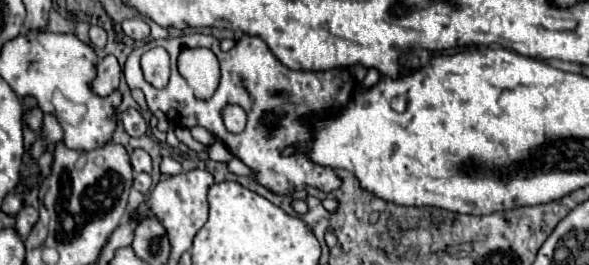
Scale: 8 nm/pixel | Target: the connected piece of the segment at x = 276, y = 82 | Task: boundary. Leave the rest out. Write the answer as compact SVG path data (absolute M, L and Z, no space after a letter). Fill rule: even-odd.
M185 34L177 38L167 38L167 40L151 40L135 48L125 62L123 74L129 88L143 90L147 106L151 110L163 110L175 126L181 126L181 128L203 126L215 138L219 138L235 158L239 158L245 166L253 170L253 178L263 188L275 194L291 196L299 190L305 190L307 186L315 186L325 194L331 194L341 186L341 176L333 168L315 164L309 158L309 150L315 140L313 124L317 120L335 116L339 110L343 110L357 88L357 80L347 68L337 68L337 74L335 70L325 70L325 72L289 70L275 58L269 46L265 46L265 42L257 36L243 34L241 40L237 40L229 52L223 52L219 48L219 40L213 36ZM155 46L163 46L171 56L171 78L163 90L157 90L149 82L145 82L143 72L139 68L141 54ZM185 48L209 48L215 56L219 56L221 82L215 94L207 100L195 98L187 82L177 72L177 56ZM225 104L239 104L247 112L247 126L241 134L231 134L225 130L221 120L221 108ZM289 146L295 146L295 152L287 156L283 152Z

